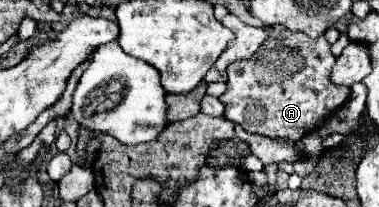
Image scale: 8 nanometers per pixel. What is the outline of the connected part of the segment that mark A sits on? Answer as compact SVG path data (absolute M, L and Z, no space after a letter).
M272 26L266 32L268 32L268 38L254 58L230 66L226 76L228 90L220 96L220 102L226 108L224 116L240 124L250 134L300 140L308 132L316 130L316 126L322 124L330 114L334 114L334 110L338 110L346 102L346 98L350 96L350 90L342 90L342 86L334 86L330 82L330 70L336 58L332 56L330 44L326 42L324 36L312 40L312 38L306 38L306 34L294 34L284 26Z

